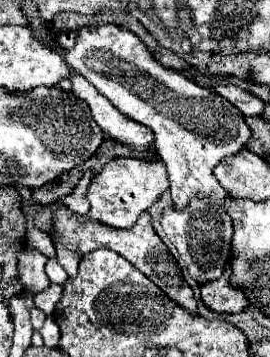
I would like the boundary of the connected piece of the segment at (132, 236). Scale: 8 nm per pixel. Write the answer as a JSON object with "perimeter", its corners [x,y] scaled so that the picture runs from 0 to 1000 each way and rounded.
{"perimeter":[[[200,569],[200,574],[170,574],[170,580],[193,580],[193,658],[185,664],[193,664],[200,692],[207,692],[207,725],[244,754],[244,765],[259,776],[281,770],[304,714],[319,714],[326,703],[356,703],[370,692],[393,692],[393,697],[415,697],[437,714],[467,720],[504,754],[519,754],[556,787],[570,787],[659,854],[726,877],[726,843],[719,843],[711,810],[681,787],[674,759],[667,759],[652,725],[637,720],[637,709],[622,703],[607,675],[578,658],[570,636],[563,636],[563,602],[548,591],[519,602],[519,613],[504,619],[504,630],[489,641],[430,641],[430,636],[400,636],[370,619],[311,619],[304,625],[296,602],[259,591],[244,574]]]}

